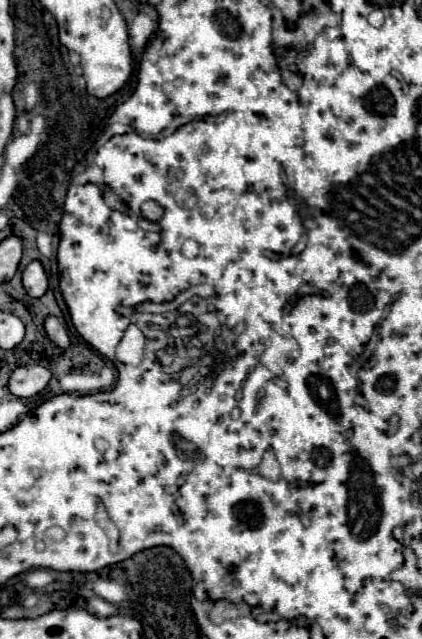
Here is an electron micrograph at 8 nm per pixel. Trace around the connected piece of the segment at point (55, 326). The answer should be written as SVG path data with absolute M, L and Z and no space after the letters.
M47 316L45 318L45 332L47 336L61 348L67 348L69 346L69 336L67 336L67 330L65 326L55 318L55 316Z

